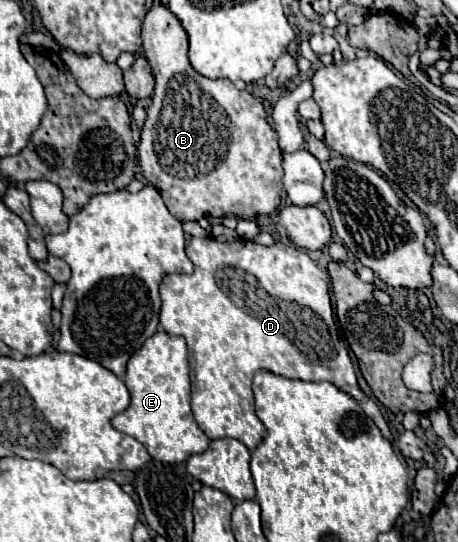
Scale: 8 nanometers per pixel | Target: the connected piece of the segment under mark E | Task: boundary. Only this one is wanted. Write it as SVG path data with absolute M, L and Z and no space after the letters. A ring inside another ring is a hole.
M157 330L147 338L141 350L127 362L125 386L131 392L131 404L113 418L113 428L139 440L155 460L177 464L209 448L211 440L197 426L191 412L191 378L183 336L171 336L165 330Z

